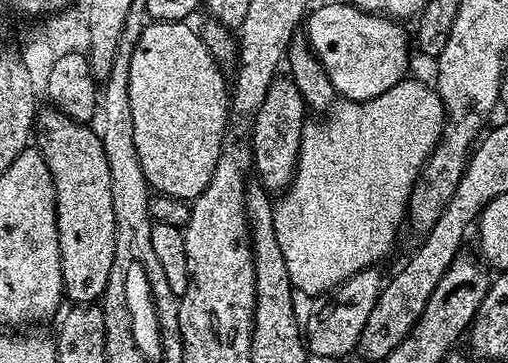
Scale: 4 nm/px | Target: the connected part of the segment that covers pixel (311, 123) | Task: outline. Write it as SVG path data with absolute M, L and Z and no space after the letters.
M404 79L384 95L367 101L335 100L321 119L307 120L294 178L274 206L276 243L284 251L290 284L299 294L321 295L335 289L361 269L377 266L390 253L398 228L407 220L406 204L422 167L442 139L446 109L437 88Z

